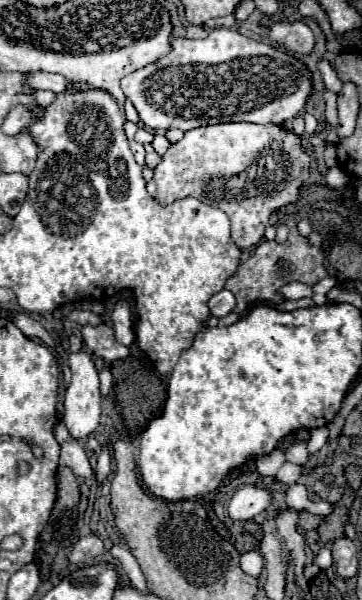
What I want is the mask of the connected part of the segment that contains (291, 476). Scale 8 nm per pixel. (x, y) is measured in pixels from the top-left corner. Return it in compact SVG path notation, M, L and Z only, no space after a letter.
M285 461L283 467L277 471L275 477L279 479L279 483L283 483L283 485L291 485L291 483L295 483L295 481L301 477L301 465L295 465L295 463Z

